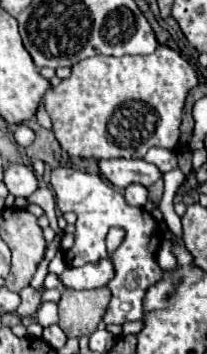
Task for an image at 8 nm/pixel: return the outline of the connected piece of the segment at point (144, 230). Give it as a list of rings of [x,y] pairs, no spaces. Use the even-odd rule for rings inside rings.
[[[57,167],[51,173],[51,187],[55,191],[57,207],[63,213],[77,213],[75,245],[65,251],[65,263],[71,267],[81,267],[99,259],[111,259],[114,265],[115,276],[108,283],[111,300],[103,321],[123,325],[127,321],[143,319],[143,297],[147,289],[163,277],[163,271],[157,265],[157,251],[161,247],[159,223],[143,207],[131,207],[117,189],[113,189],[95,173],[75,171],[71,167]],[[111,227],[123,227],[127,235],[117,251],[109,255],[105,247],[105,235]]]

